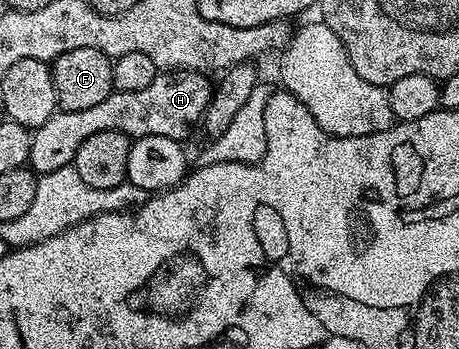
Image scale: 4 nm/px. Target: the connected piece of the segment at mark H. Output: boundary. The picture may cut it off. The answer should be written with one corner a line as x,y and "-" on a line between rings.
171,69
159,72
152,84
144,91
110,93
104,103
95,103
85,111
59,111
51,115
48,123
30,134
29,168
35,173
60,171
60,167
74,164
76,151
88,135
96,131
120,131
131,139
148,135
164,135
173,141
185,142
186,136
201,122
204,111
210,103
212,85
207,74
196,73
193,69

